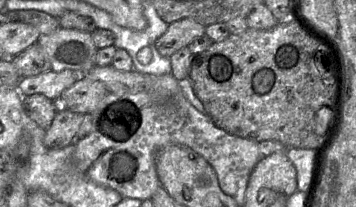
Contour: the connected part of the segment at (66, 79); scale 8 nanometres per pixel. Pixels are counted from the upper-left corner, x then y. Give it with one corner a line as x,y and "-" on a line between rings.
49,70
37,76
21,77
16,89
22,96
41,94
52,101
58,101
59,105
61,94
69,89
79,76
81,75
72,70

